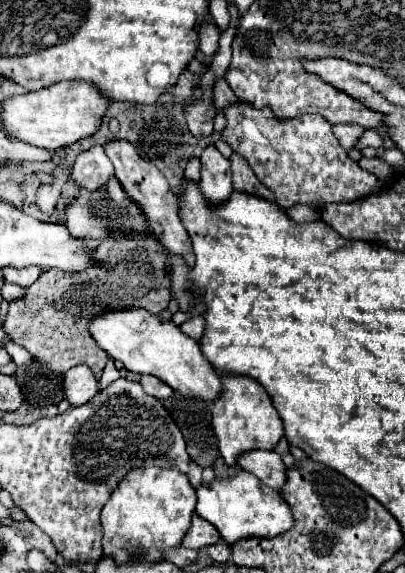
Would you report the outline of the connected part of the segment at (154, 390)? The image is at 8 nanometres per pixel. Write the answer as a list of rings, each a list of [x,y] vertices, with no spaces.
[[[143,376],[141,378],[141,386],[143,386],[143,390],[147,394],[151,394],[151,396],[155,396],[159,400],[165,400],[165,398],[169,398],[173,394],[173,390],[163,380],[159,380],[155,376]]]

